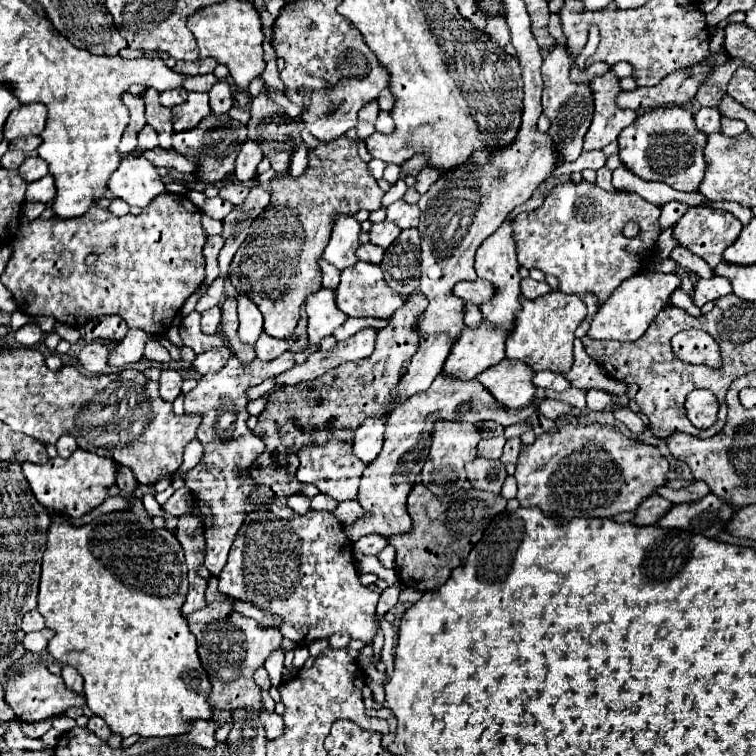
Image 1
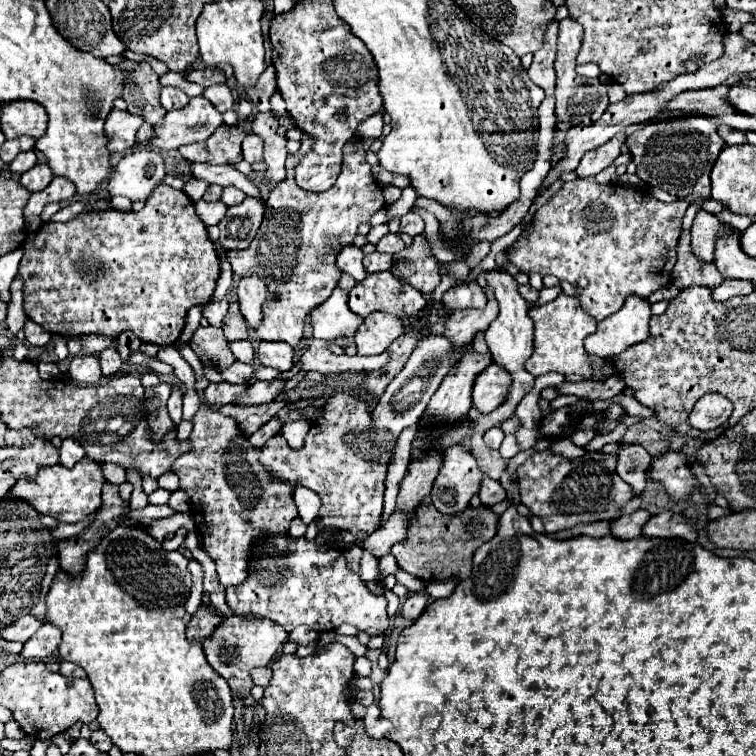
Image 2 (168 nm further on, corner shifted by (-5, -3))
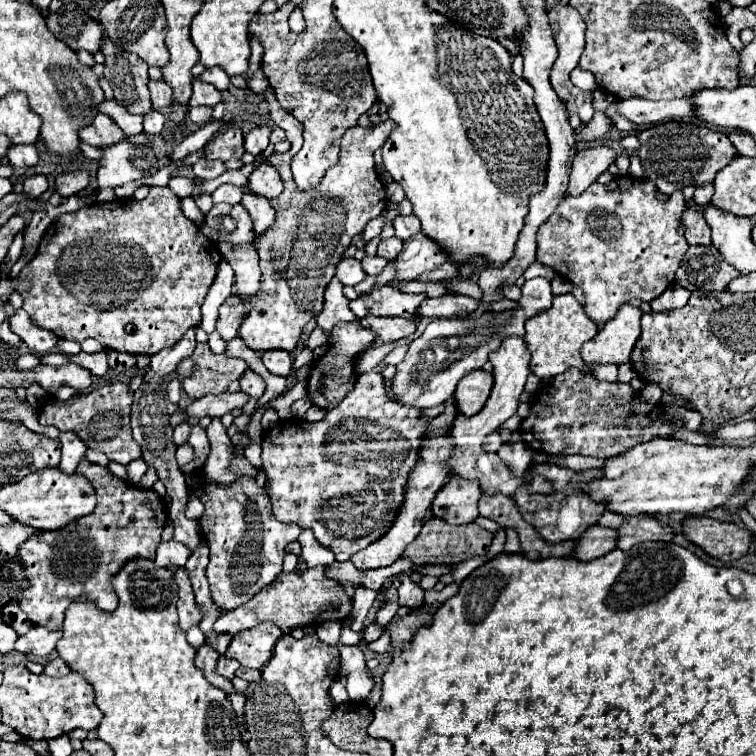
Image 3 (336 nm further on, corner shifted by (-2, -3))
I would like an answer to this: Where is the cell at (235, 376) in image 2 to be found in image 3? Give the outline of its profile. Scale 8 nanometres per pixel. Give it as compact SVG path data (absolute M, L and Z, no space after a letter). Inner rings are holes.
M250 368L244 372L244 378L240 378L240 390L250 394L250 396L260 398L264 394L264 388L266 388L266 382L256 372L252 372Z

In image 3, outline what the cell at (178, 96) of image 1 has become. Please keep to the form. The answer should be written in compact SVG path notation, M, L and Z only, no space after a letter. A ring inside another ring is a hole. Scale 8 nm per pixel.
M150 80L148 88L150 88L150 98L152 98L152 104L154 104L154 110L168 112L172 102L174 102L172 88L166 82L156 82L156 80Z

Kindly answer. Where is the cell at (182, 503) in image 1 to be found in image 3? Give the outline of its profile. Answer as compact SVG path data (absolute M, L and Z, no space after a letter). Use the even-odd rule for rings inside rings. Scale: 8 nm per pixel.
M172 539L159 544L158 550L156 550L155 564L166 566L166 568L180 568L186 564L190 555L191 551L187 546Z

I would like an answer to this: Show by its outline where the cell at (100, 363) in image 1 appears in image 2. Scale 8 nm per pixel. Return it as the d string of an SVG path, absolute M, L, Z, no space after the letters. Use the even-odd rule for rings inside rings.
M75 356L69 362L67 374L71 380L79 384L95 384L101 380L101 370L99 370L99 360L97 356Z

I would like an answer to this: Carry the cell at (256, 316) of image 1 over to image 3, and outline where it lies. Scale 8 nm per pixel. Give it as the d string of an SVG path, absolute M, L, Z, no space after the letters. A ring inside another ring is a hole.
M218 244L222 256L226 258L226 262L232 266L234 274L236 274L236 290L238 296L242 300L250 300L254 294L258 294L260 290L260 268L258 268L258 254L252 248L252 244Z

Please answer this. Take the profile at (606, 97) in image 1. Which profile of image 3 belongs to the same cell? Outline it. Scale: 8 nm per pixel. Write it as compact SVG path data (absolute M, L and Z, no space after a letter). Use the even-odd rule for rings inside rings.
M610 146L580 150L572 162L570 186L566 194L572 194L572 196L582 194L610 164L614 164L616 158L618 158L618 152Z

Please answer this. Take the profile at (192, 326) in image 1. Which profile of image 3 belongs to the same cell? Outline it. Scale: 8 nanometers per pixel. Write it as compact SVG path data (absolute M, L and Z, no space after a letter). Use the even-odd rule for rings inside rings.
M198 342L192 354L196 362L196 372L184 378L184 392L192 398L202 398L206 394L220 394L228 388L232 380L238 380L248 368L240 358L228 358L226 354L214 354L208 342Z

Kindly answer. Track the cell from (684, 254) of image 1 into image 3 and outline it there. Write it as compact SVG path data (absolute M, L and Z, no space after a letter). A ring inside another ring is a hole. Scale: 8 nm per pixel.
M690 246L680 268L676 270L676 284L692 290L724 290L726 284L738 278L740 272L720 258L714 246Z

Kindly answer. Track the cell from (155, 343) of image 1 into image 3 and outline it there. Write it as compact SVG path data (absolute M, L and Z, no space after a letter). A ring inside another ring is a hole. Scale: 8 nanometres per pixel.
M177 378L172 379L166 388L166 394L168 399L174 403L174 404L178 404L180 397L181 397L181 393L182 393L182 387L181 387L181 383L179 382L179 380Z

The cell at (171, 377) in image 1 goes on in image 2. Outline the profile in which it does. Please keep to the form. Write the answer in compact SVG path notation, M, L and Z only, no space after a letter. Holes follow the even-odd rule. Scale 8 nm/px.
M173 388L167 408L169 408L169 416L171 416L171 420L173 420L175 424L179 424L179 422L181 422L181 400L183 400L183 394L181 394L181 390Z

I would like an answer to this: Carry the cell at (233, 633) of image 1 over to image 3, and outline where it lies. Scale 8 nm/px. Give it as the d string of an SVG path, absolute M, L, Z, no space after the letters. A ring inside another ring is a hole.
M260 622L260 626L236 634L224 656L238 660L246 668L260 670L272 658L274 644L280 638L282 638L282 630L274 622Z

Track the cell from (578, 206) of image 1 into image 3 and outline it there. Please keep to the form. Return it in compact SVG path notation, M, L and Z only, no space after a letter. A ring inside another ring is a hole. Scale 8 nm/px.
M616 176L610 184L592 182L592 186L588 186L580 196L566 194L556 212L540 226L536 236L536 262L550 266L562 278L580 286L586 298L584 312L592 322L602 326L616 314L620 304L630 302L632 298L652 302L674 282L674 272L688 250L688 242L678 234L682 210L684 196L680 190L662 202L656 198L656 186L650 180Z

